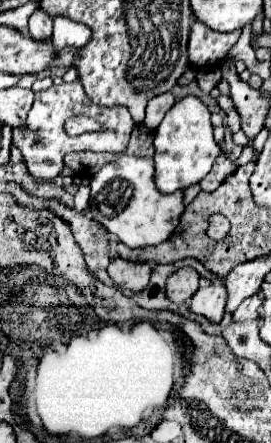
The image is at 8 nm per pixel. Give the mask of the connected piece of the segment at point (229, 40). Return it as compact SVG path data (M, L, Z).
M193 23L189 35L189 65L191 67L219 67L229 49L237 43L241 29L231 33L219 33L207 29L203 23Z

